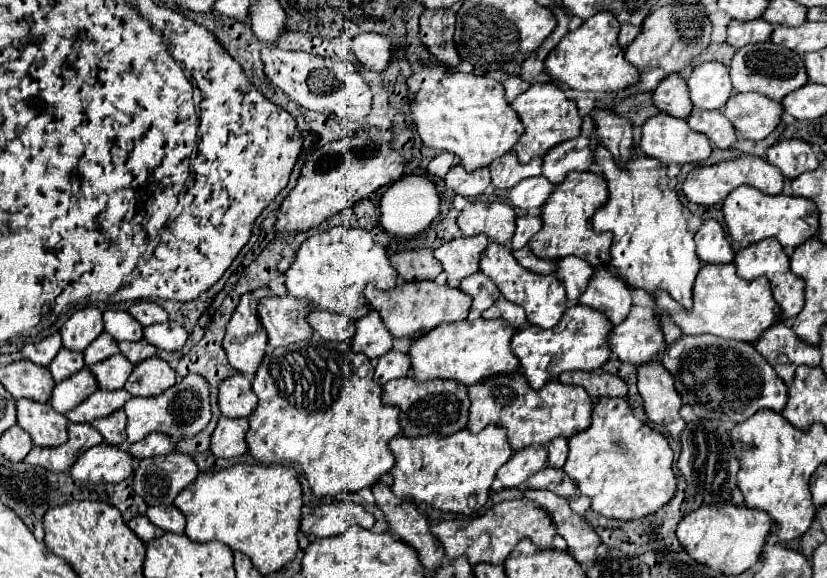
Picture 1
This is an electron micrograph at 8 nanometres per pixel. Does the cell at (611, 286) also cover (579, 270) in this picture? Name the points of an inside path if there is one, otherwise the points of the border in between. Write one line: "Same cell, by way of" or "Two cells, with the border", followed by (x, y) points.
Two cells, with the border (579, 302), (580, 297), (585, 293), (585, 288), (588, 288), (588, 283), (590, 283), (590, 279), (592, 279), (592, 277), (594, 276), (596, 269)

